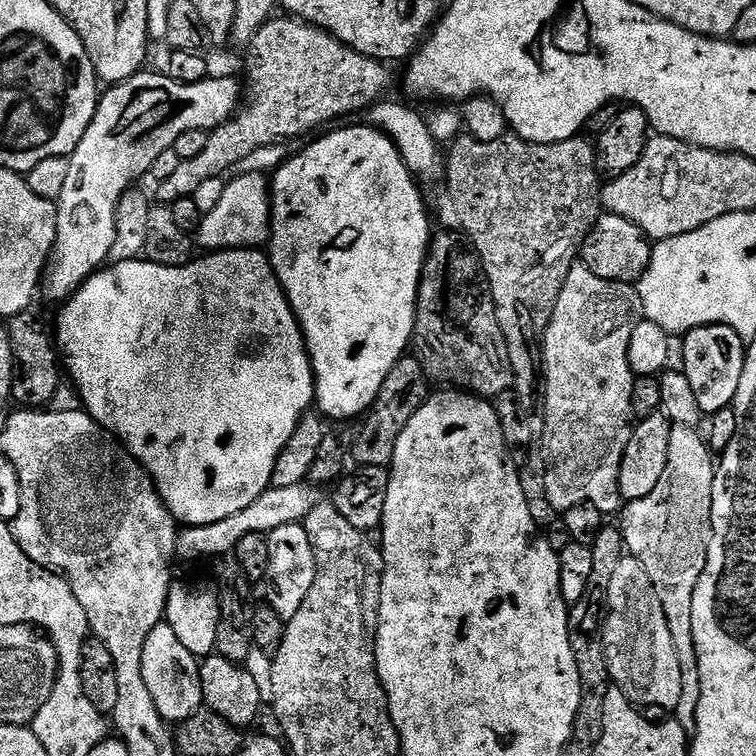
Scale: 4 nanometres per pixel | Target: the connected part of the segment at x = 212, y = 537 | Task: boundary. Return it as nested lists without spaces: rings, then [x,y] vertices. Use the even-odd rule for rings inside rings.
[[[311,482],[298,486],[269,487],[246,510],[238,510],[238,514],[230,514],[230,518],[222,518],[222,522],[213,524],[194,524],[185,527],[176,538],[176,555],[184,560],[208,560],[211,556],[224,558],[235,553],[238,542],[246,538],[246,534],[270,533],[280,526],[290,526],[303,522],[306,514],[314,510],[314,506],[322,503],[321,489]]]

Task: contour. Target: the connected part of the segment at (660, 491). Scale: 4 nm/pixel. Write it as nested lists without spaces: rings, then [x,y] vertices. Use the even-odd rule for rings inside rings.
[[[681,424],[672,425],[670,455],[666,458],[666,470],[662,470],[658,486],[654,486],[654,490],[650,490],[646,498],[627,501],[619,517],[621,520],[618,521],[620,532],[624,535],[627,555],[634,556],[638,562],[642,562],[646,574],[650,574],[650,582],[654,582],[658,590],[662,610],[666,610],[666,626],[670,626],[670,638],[674,638],[674,650],[678,650],[678,666],[682,666],[682,695],[678,698],[674,716],[680,723],[677,725],[689,734],[696,730],[698,698],[702,698],[698,650],[694,646],[694,590],[698,590],[698,578],[702,578],[702,570],[706,570],[708,547],[712,541],[712,495],[717,470],[709,441],[705,437],[703,440],[700,434],[694,428],[687,428]]]

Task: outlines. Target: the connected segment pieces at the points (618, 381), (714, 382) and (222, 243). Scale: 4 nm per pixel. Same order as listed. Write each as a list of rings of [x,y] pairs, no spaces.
[[[583,262],[572,264],[570,274],[562,286],[562,294],[558,294],[558,306],[554,306],[554,318],[550,318],[550,326],[544,331],[542,337],[542,384],[544,380],[544,404],[542,400],[542,445],[544,453],[542,459],[548,466],[546,473],[546,498],[550,498],[550,506],[558,514],[569,512],[579,504],[593,504],[598,506],[605,514],[619,513],[622,508],[622,497],[620,494],[620,467],[622,458],[626,454],[626,446],[632,437],[634,427],[634,413],[632,411],[632,399],[634,398],[634,386],[637,377],[630,366],[630,338],[634,335],[634,326],[642,319],[639,291],[631,284],[622,282],[610,282],[606,278],[598,278],[588,269]]]
[[[707,324],[683,333],[684,364],[682,370],[690,378],[690,386],[698,397],[701,413],[715,414],[733,407],[738,394],[738,382],[742,382],[746,341],[730,326]]]
[[[248,172],[244,176],[232,176],[222,190],[222,199],[214,210],[203,213],[200,226],[194,236],[204,250],[230,248],[259,249],[267,245],[272,223],[272,197],[267,175]]]

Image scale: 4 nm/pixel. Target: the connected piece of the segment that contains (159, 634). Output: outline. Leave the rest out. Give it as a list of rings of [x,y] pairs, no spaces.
[[[166,622],[154,626],[146,638],[146,650],[142,650],[142,678],[146,678],[150,698],[154,698],[154,706],[158,706],[158,714],[164,720],[188,720],[194,713],[201,711],[204,695],[197,657],[192,656],[190,650],[182,646],[182,642],[178,642],[178,634],[174,634]]]

